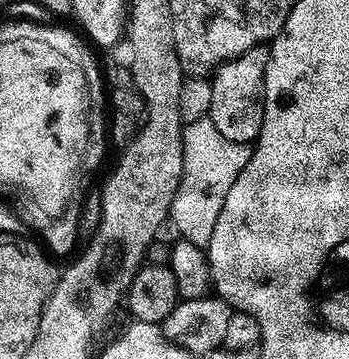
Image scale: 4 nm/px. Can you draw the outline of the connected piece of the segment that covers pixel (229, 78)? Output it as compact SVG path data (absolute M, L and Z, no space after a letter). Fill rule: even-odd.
M269 46L253 47L248 49L248 53L240 53L240 57L223 63L217 71L213 72L210 79L212 109L208 117L212 125L216 125L216 129L224 133L224 137L228 137L228 141L253 144L257 140L264 121L266 100L264 77L269 56Z

